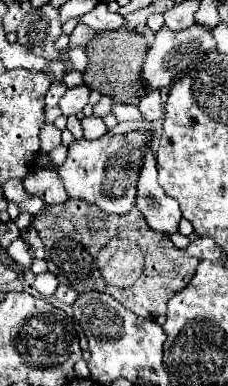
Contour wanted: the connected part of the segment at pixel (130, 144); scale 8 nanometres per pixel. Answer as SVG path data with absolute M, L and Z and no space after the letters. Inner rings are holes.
M131 131L125 135L103 135L95 141L75 141L69 147L69 155L63 165L57 167L57 175L61 177L65 191L69 199L85 201L87 205L97 205L103 213L129 213L135 205L135 185L137 185L137 173L141 167L143 157L143 143L145 139L153 139L151 133Z

